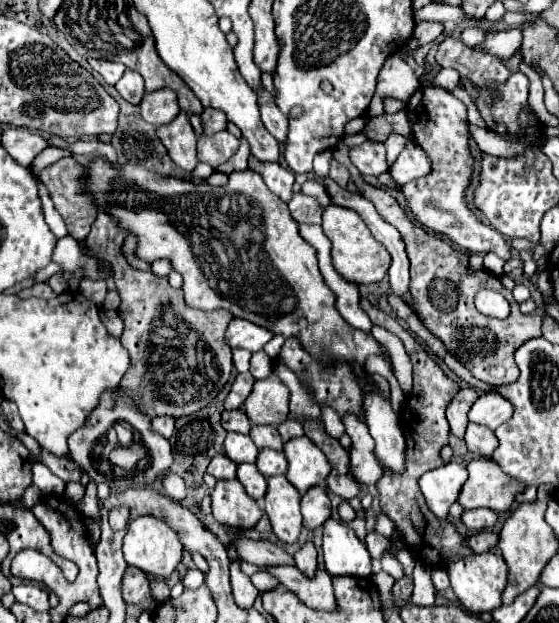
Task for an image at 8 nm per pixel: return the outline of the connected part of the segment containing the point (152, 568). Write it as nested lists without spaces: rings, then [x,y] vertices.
[[[138,517],[128,525],[128,533],[124,537],[124,559],[128,565],[134,565],[148,575],[166,579],[176,571],[176,565],[182,559],[182,543],[164,521],[156,517]]]

